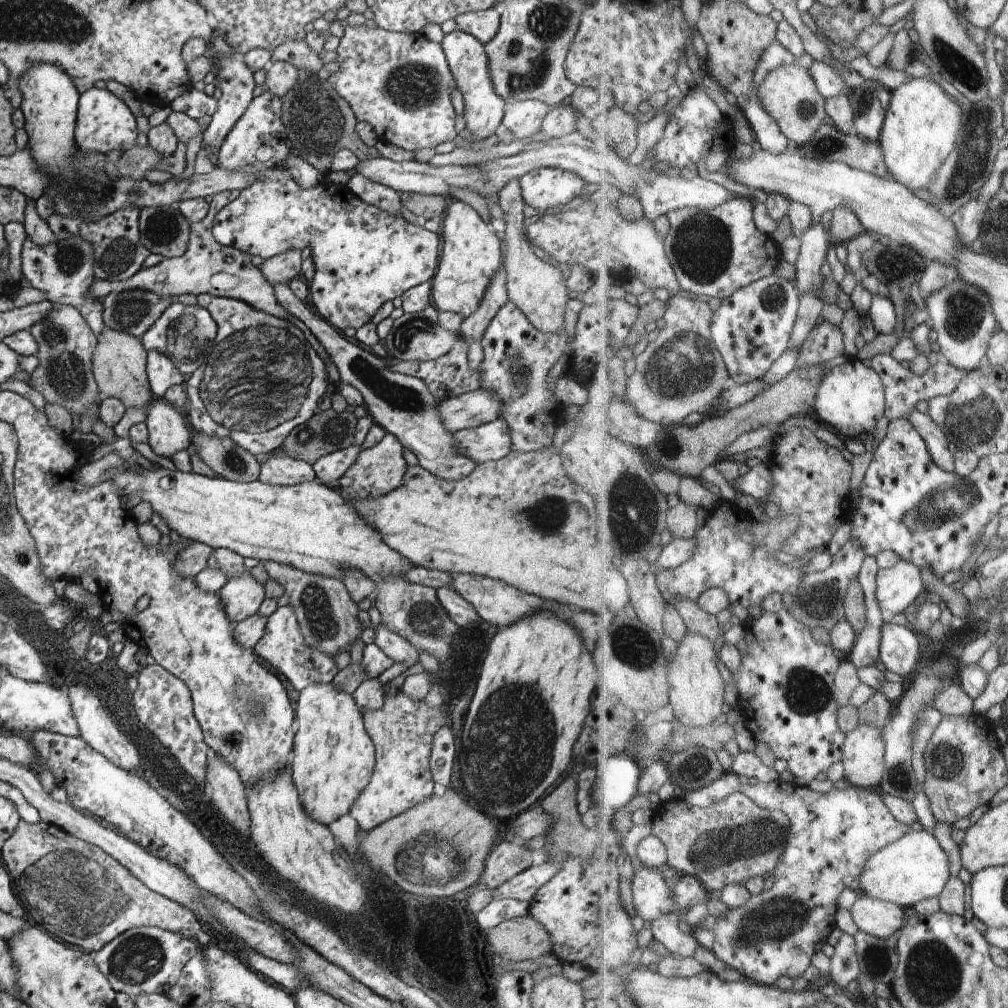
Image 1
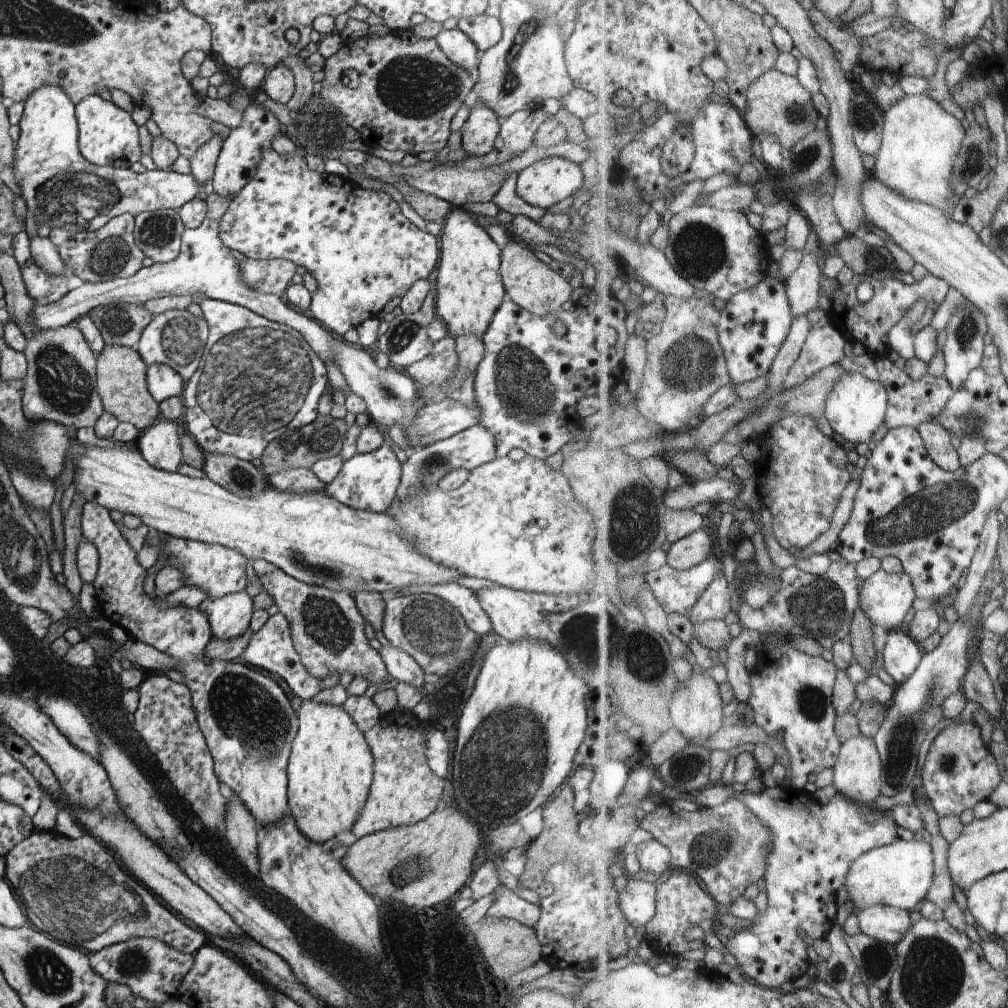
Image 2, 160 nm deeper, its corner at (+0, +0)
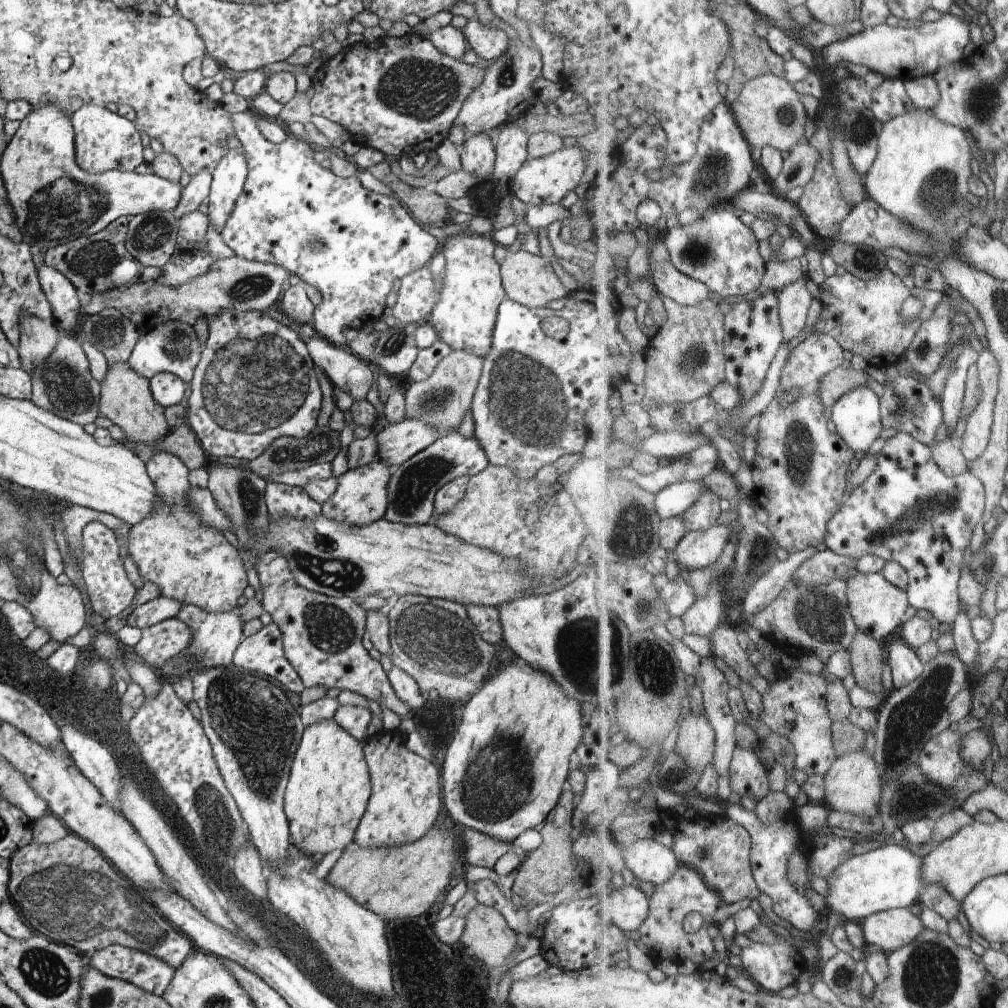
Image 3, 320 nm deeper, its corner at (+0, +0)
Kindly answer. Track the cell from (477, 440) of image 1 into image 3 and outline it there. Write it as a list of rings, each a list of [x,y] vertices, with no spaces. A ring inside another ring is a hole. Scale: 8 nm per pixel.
[[[459,432],[440,436],[430,446],[392,470],[387,486],[388,506],[383,516],[403,525],[425,525],[431,522],[436,493],[448,481],[474,476],[489,465],[485,452],[475,437],[464,438]]]

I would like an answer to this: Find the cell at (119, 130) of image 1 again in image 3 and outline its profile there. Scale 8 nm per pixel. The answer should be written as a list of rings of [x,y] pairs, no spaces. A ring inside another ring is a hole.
[[[89,104],[69,117],[75,132],[76,164],[94,175],[106,171],[134,171],[144,163],[142,138],[135,123],[104,107]]]

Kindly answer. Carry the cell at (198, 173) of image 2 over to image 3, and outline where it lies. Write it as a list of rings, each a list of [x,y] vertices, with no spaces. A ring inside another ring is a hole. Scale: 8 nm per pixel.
[[[201,170],[192,177],[189,184],[182,189],[180,200],[171,213],[180,220],[191,212],[198,211],[202,202],[207,202],[211,187],[211,172]]]

